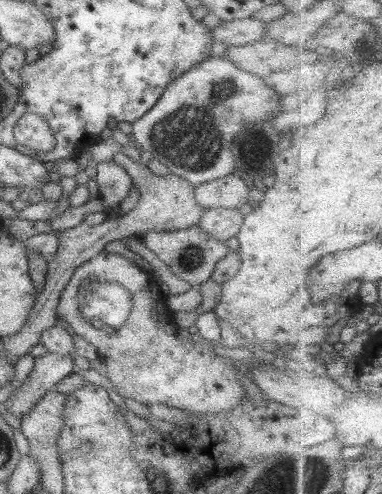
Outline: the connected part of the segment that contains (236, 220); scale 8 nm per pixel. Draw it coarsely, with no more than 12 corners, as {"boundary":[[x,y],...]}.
{"boundary":[[208,208],[199,227],[227,241],[241,230],[244,215],[237,209]]}

